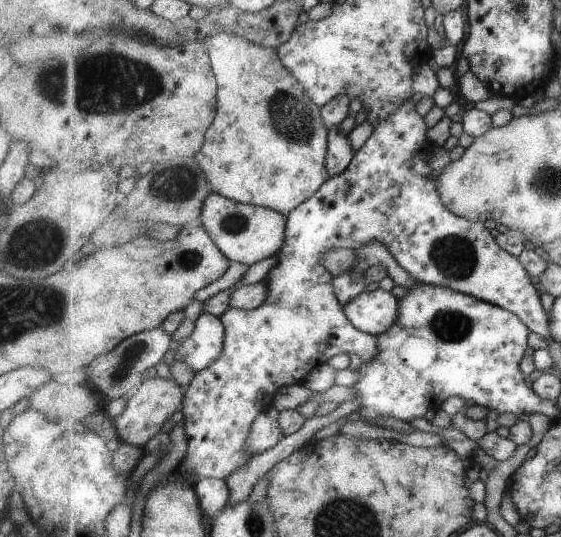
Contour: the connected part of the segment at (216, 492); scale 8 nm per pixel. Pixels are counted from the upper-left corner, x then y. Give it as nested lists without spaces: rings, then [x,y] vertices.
[[[207,477],[195,485],[202,508],[215,518],[229,504],[232,497],[230,484],[217,477]]]

